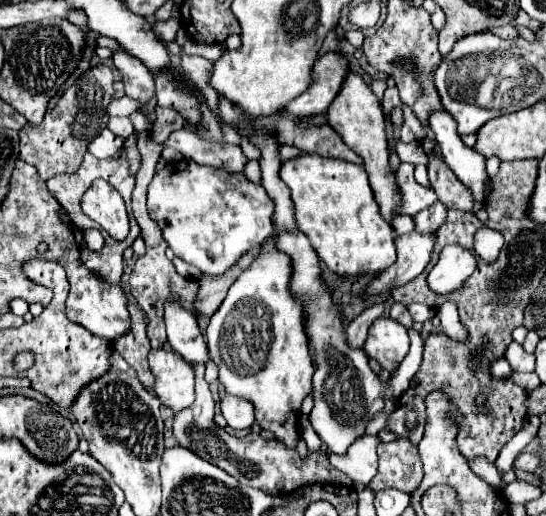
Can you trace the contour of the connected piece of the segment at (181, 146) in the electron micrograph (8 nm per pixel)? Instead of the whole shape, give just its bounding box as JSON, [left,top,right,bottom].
[163,121,249,173]

